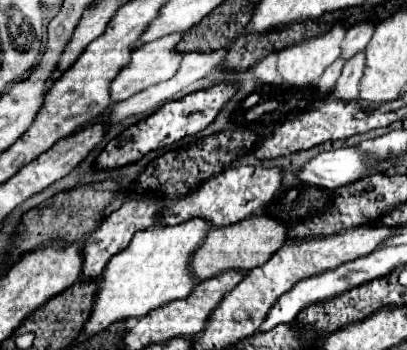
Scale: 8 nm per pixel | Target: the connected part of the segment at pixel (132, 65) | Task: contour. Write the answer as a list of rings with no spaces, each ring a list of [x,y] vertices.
[[[183,32],[179,34],[169,34],[165,38],[159,38],[157,42],[149,42],[145,46],[141,46],[135,54],[131,54],[131,60],[127,62],[127,66],[121,68],[121,72],[117,74],[117,78],[111,82],[111,102],[121,102],[121,100],[127,100],[131,98],[133,94],[153,86],[153,84],[159,84],[163,80],[169,80],[175,72],[177,72],[177,66],[183,58],[183,54],[175,52],[175,44],[183,38]]]

